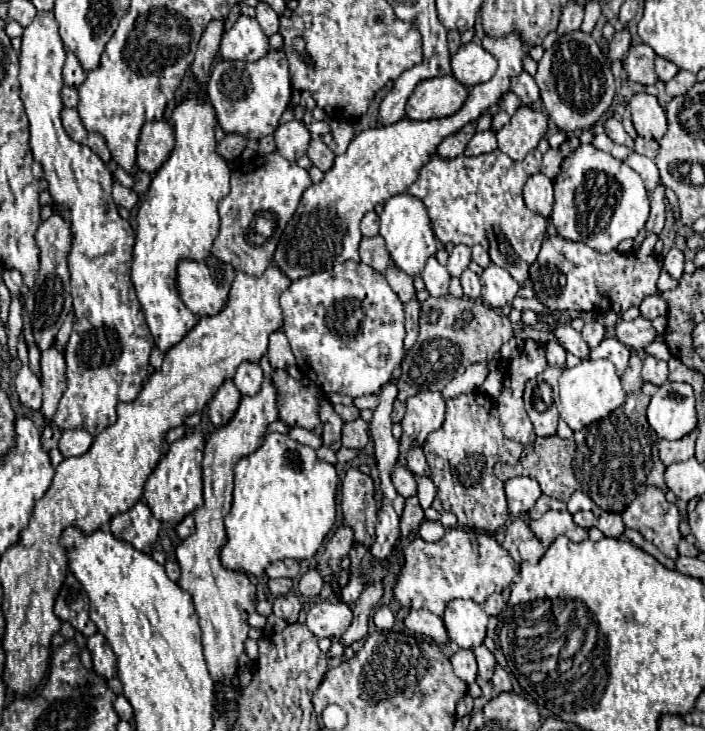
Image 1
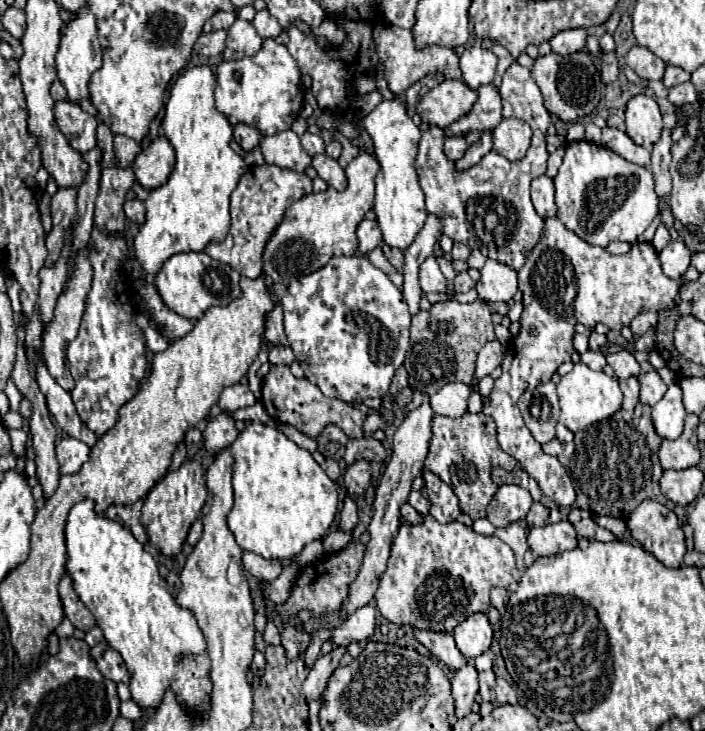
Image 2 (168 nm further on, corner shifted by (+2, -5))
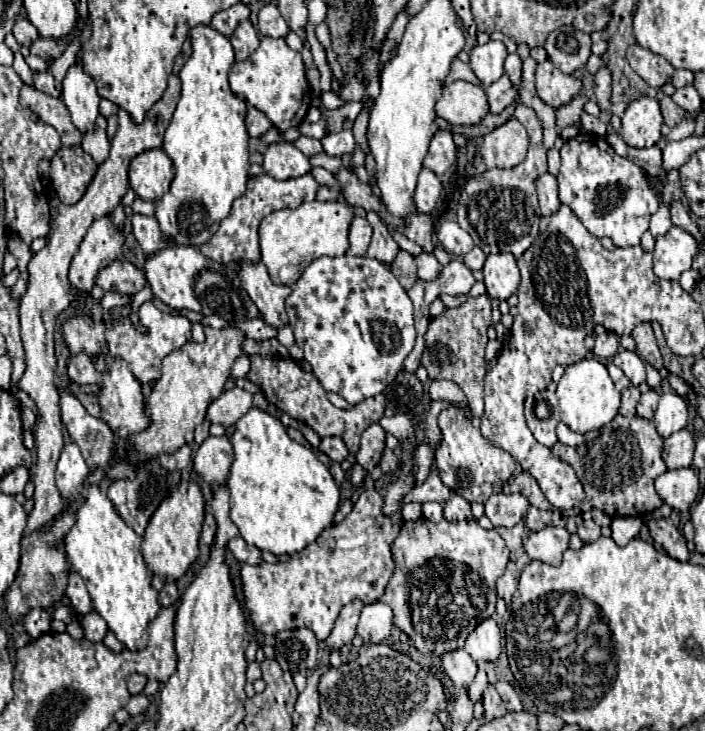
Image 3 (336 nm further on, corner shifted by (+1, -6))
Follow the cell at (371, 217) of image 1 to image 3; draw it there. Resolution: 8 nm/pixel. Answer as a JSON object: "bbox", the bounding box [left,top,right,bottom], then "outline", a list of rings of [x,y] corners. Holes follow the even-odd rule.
{"bbox":[349,217,373,255],"outline":[[[355,217],[349,229],[349,255],[365,255],[369,241],[371,241],[373,229],[365,217]]]}

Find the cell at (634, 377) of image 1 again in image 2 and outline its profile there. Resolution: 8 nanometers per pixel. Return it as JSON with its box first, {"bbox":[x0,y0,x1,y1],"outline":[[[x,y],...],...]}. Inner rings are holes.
{"bbox":[620,378,640,410],"outline":[[[628,378],[628,380],[620,380],[620,390],[624,394],[624,402],[622,402],[622,408],[624,410],[632,410],[636,404],[638,404],[638,390],[640,390],[640,384],[638,384],[638,378]]]}

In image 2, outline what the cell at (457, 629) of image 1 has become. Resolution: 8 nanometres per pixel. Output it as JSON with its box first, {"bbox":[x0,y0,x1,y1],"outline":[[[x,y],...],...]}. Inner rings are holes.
{"bbox":[454,614,492,660],"outline":[[[476,614],[464,620],[464,624],[456,626],[454,640],[458,650],[468,658],[474,660],[476,656],[484,654],[492,644],[492,628],[486,614]]]}

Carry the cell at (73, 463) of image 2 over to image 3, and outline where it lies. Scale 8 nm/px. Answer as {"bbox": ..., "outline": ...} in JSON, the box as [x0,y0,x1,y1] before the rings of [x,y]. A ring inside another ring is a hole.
{"bbox":[57,443,159,651],"outline":[[[69,443],[63,447],[59,463],[57,463],[57,489],[61,491],[63,499],[73,499],[77,495],[85,495],[85,503],[75,513],[75,525],[65,535],[63,547],[67,553],[67,561],[75,573],[79,573],[87,585],[87,591],[93,601],[93,609],[107,621],[109,631],[115,633],[115,637],[125,645],[129,651],[141,651],[147,645],[147,627],[149,623],[159,615],[159,593],[151,587],[151,571],[141,555],[141,537],[125,525],[125,521],[113,511],[113,503],[107,499],[107,495],[101,493],[99,487],[85,487],[83,479],[89,475],[89,467],[75,443]]]}

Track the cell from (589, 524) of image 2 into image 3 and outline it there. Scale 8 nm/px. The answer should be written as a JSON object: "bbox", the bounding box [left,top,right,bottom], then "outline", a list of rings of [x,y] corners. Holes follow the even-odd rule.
{"bbox":[577,519,601,543],"outline":[[[585,519],[583,525],[577,529],[577,535],[581,537],[583,543],[593,543],[601,537],[601,527],[593,519]]]}

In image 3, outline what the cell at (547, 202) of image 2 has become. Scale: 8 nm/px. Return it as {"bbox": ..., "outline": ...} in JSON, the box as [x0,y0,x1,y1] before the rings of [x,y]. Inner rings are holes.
{"bbox":[537,173,559,215],"outline":[[[545,173],[537,179],[537,196],[541,215],[553,215],[559,209],[559,197],[557,197],[557,179],[551,173]]]}

